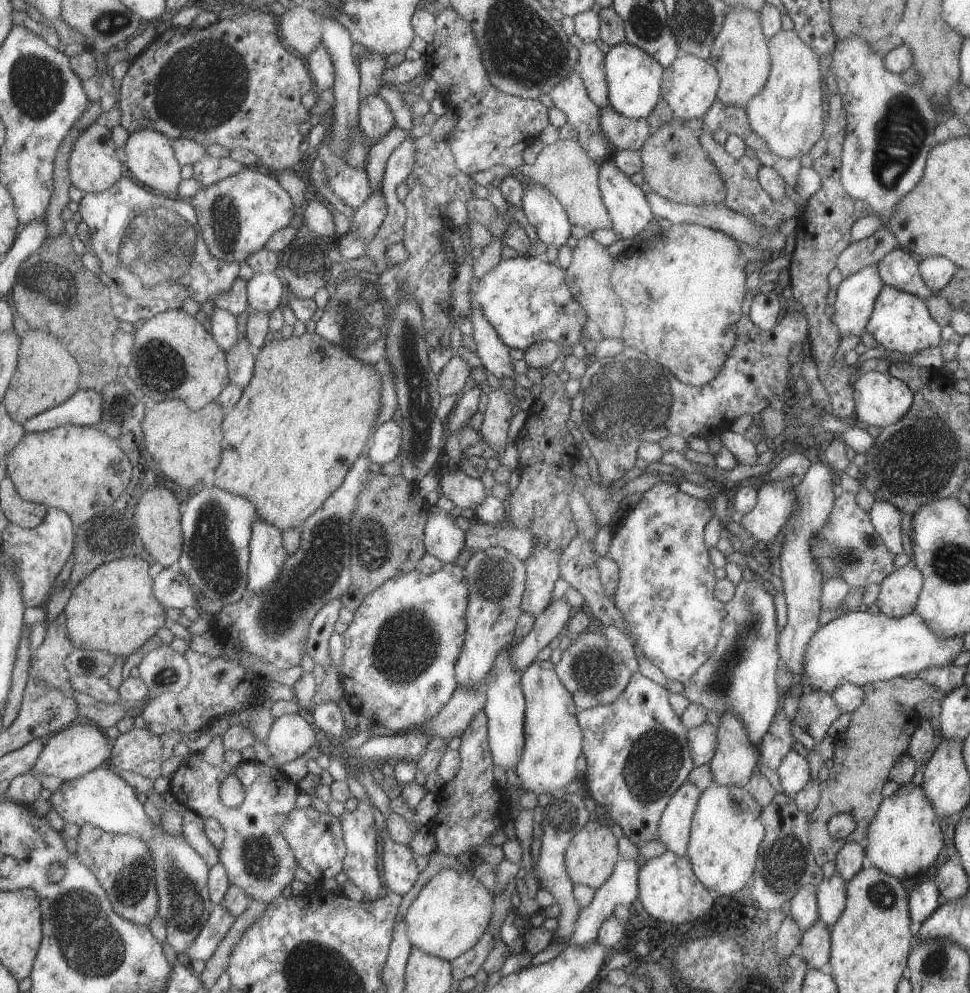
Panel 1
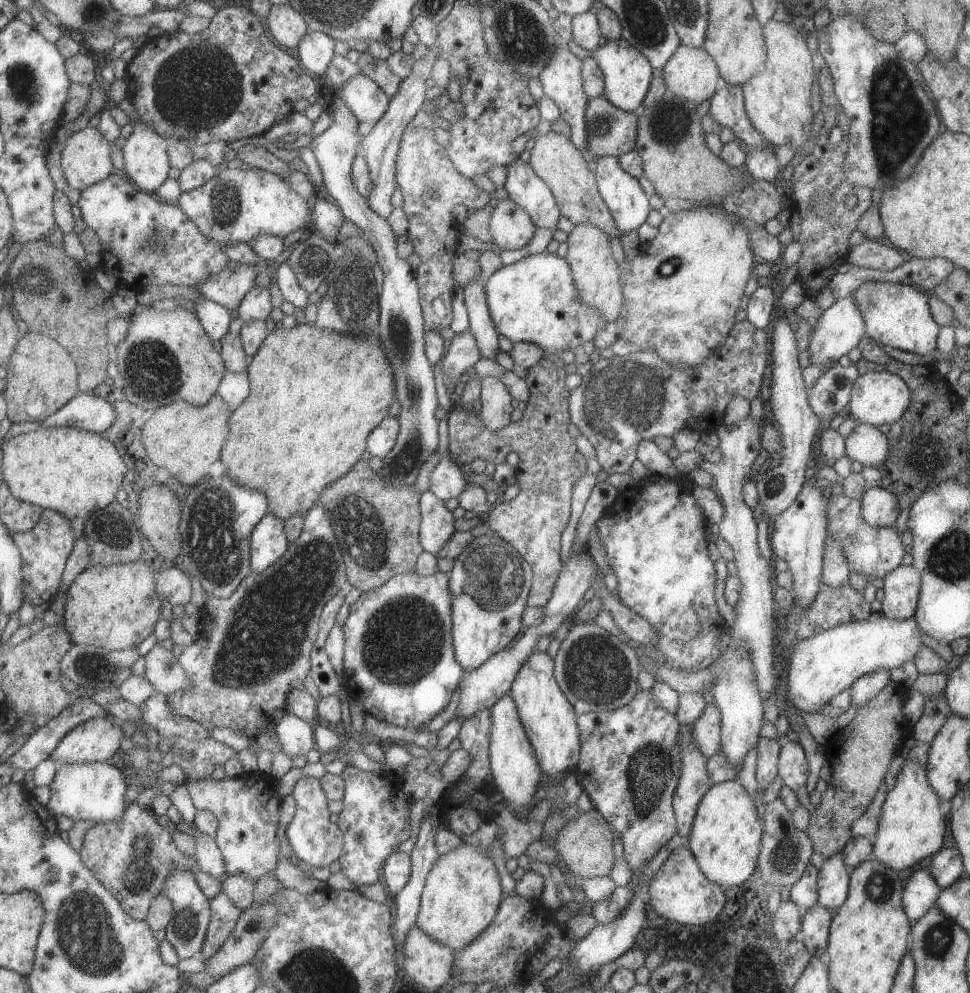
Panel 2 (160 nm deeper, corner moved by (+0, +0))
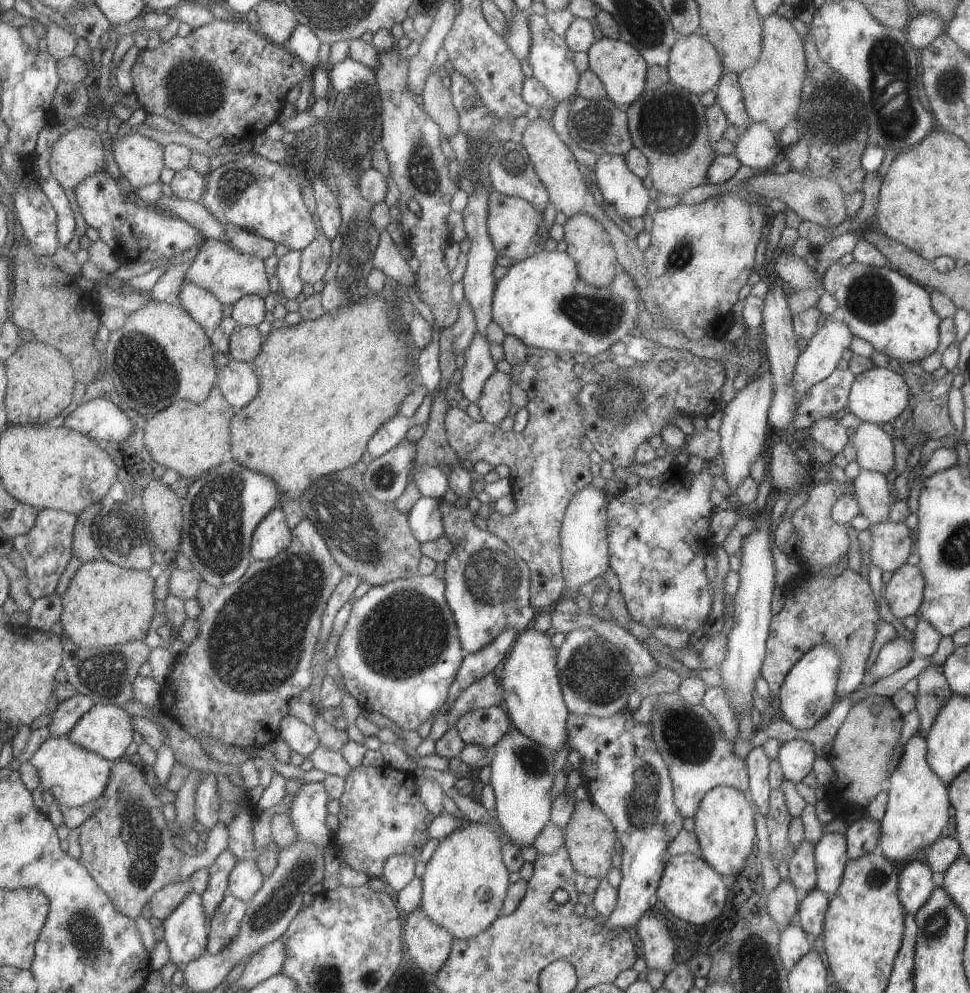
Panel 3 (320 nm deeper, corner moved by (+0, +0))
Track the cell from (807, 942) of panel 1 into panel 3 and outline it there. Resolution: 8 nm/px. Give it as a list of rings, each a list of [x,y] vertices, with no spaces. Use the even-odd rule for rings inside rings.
[[[816,886],[801,894],[795,920],[809,938],[819,936],[823,930],[823,919],[827,910],[828,896]]]

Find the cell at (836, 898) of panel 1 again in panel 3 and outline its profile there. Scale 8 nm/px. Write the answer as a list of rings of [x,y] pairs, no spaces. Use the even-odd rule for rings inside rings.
[[[826,832],[814,844],[814,865],[816,868],[816,887],[828,898],[839,886],[848,854],[846,838],[839,832]]]

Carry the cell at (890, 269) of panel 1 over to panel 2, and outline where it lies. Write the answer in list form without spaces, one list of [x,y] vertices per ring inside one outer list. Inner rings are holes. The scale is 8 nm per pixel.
[[[864,239],[861,244],[849,248],[846,261],[852,266],[892,271],[903,263],[902,256],[891,246],[884,246],[875,240]]]

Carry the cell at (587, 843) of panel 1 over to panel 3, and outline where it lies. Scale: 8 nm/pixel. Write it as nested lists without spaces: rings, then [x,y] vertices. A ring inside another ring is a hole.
[[[588,798],[575,801],[571,816],[563,828],[564,846],[575,873],[605,879],[611,867],[611,857],[618,850],[616,832],[605,813]]]

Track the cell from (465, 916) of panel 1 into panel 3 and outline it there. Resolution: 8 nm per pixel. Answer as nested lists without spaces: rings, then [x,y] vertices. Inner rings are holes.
[[[466,821],[454,831],[449,833],[447,836],[444,836],[439,840],[438,845],[434,851],[430,854],[428,862],[425,864],[425,870],[422,874],[422,897],[420,900],[420,906],[423,909],[423,912],[437,925],[441,926],[445,930],[448,930],[448,933],[454,939],[466,939],[469,937],[477,936],[480,932],[483,932],[490,924],[493,922],[500,914],[501,907],[503,906],[504,896],[506,895],[506,890],[509,882],[507,881],[507,875],[509,872],[506,870],[505,865],[502,861],[502,850],[500,849],[501,844],[503,844],[503,834],[495,833],[495,830],[487,823],[475,822],[475,821]]]

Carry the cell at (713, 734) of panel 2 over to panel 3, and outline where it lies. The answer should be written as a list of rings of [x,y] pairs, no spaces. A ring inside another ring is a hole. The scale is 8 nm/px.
[[[707,687],[700,702],[717,721],[721,732],[731,742],[738,736],[737,719],[721,687]]]

